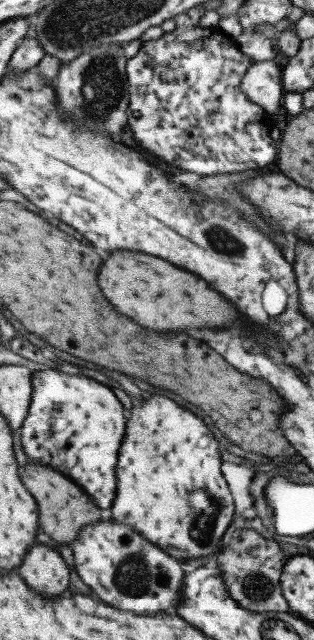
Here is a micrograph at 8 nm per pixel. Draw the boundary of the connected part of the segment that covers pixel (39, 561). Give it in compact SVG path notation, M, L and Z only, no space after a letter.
M37 543L20 567L20 575L42 595L58 595L70 585L70 567L56 549Z

